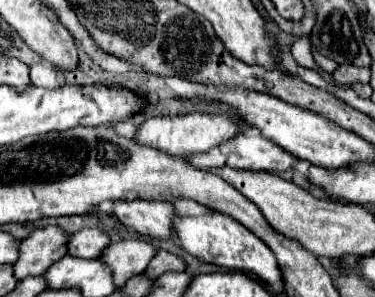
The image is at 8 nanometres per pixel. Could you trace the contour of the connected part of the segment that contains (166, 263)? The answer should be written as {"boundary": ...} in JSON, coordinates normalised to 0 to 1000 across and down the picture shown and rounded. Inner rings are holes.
{"boundary":[[[421,845],[411,859],[411,872],[395,886],[384,926],[400,939],[416,939],[421,926],[432,926],[443,912],[491,912],[491,879],[448,845]]]}

